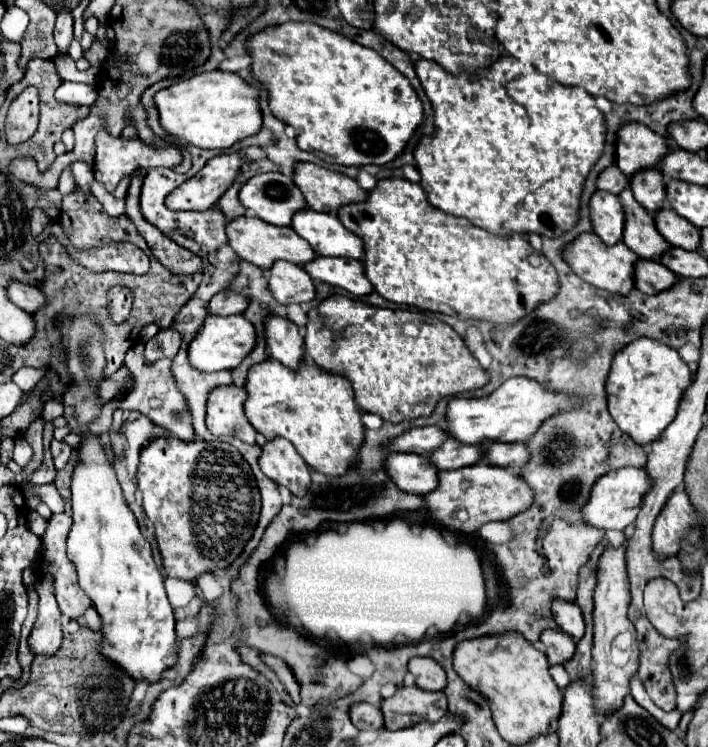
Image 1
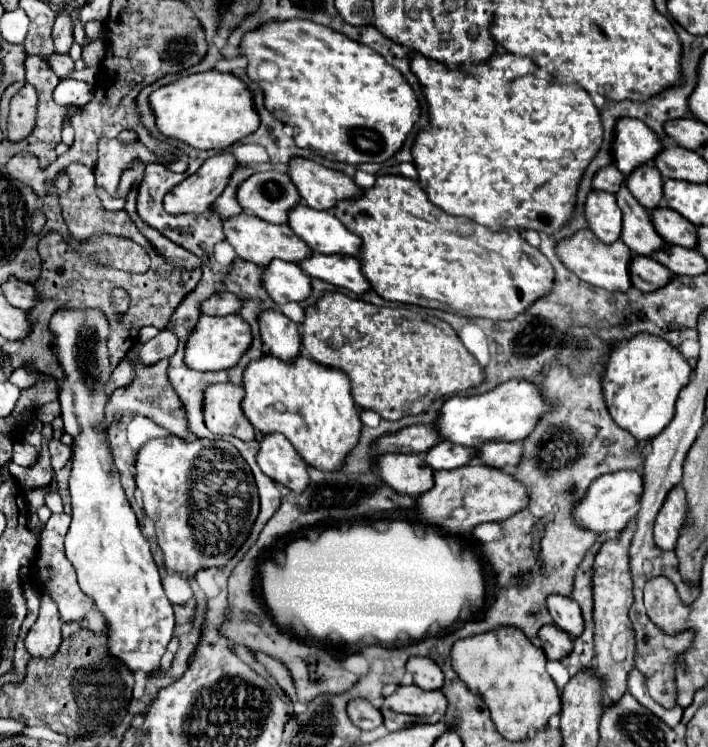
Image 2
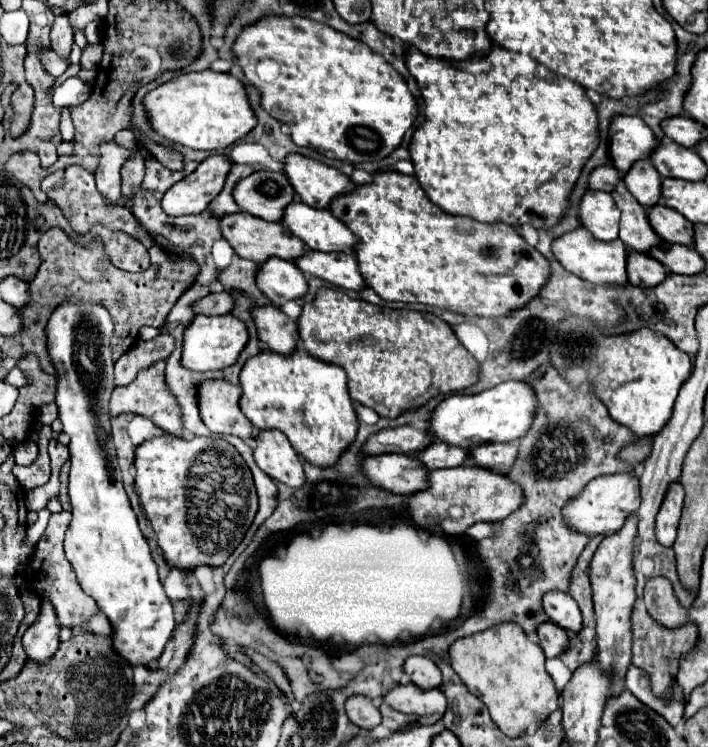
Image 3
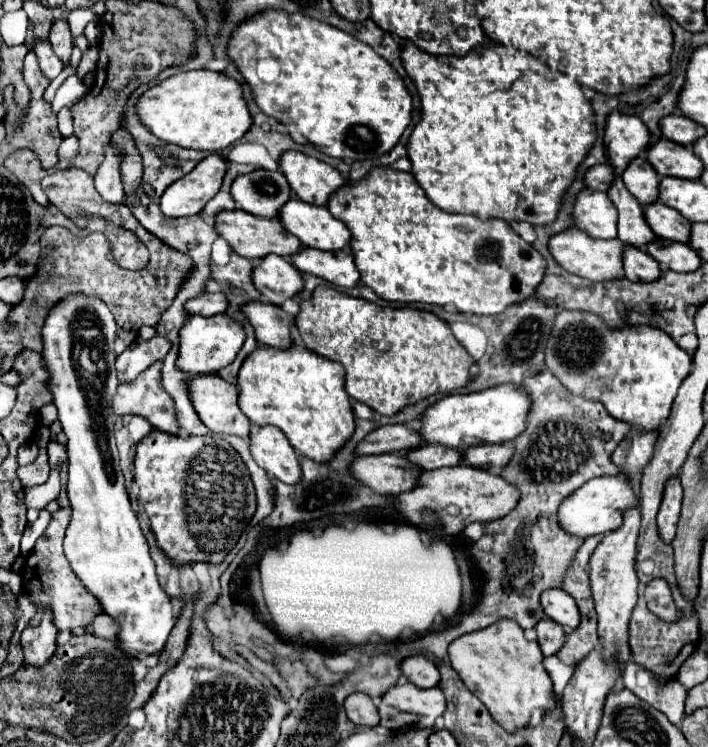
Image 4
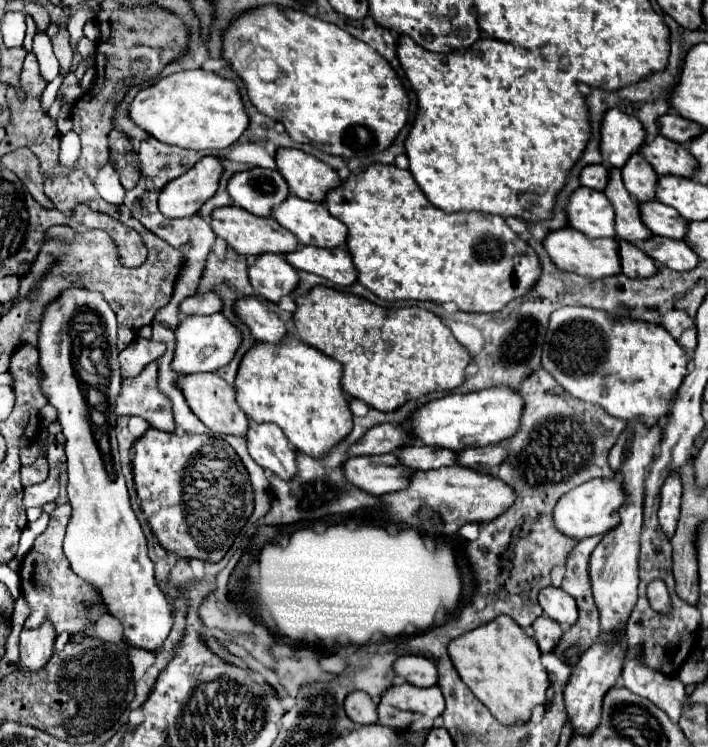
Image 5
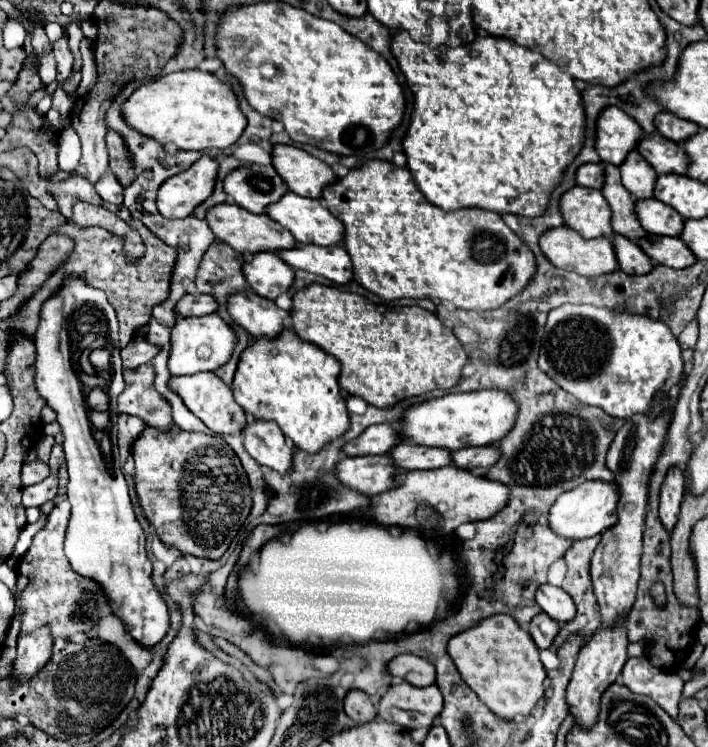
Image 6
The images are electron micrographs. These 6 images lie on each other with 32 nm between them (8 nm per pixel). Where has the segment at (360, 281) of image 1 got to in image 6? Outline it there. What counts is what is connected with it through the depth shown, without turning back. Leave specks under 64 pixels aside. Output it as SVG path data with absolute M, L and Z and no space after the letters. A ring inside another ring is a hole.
M300 244L292 250L278 250L278 254L288 266L308 270L336 284L346 284L352 280L352 262L348 252L340 244L332 248L320 248L316 244Z

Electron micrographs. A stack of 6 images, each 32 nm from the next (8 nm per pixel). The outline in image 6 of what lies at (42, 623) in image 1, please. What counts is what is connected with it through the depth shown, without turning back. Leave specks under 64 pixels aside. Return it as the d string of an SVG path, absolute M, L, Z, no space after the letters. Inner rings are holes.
M38 628L32 634L20 634L16 646L16 660L12 680L24 680L24 676L36 674L52 656L52 636L48 628Z

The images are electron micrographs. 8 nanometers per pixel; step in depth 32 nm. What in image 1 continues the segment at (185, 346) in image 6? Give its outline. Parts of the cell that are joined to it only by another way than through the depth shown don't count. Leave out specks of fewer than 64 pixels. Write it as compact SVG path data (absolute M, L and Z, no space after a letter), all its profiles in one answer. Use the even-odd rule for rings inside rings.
M208 316L204 318L204 324L200 326L198 334L188 346L188 362L202 372L216 372L216 370L232 370L236 368L242 358L254 348L256 334L254 326L242 316Z

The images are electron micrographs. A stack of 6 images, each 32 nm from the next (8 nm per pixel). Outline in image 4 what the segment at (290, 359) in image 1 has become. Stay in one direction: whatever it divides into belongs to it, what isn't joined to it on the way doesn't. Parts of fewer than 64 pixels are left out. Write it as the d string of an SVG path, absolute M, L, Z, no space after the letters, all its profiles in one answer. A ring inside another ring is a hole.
M252 300L242 304L242 312L246 320L252 324L258 344L286 348L292 342L290 326L294 318L288 312L284 312L280 306Z

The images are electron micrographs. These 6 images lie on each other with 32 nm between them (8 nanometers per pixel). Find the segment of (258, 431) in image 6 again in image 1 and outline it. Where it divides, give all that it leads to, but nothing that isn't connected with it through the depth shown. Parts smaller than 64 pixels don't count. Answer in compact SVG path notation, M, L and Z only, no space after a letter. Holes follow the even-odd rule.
M272 438L262 444L262 472L276 484L286 486L292 494L304 496L310 488L310 468L296 448L284 438Z

